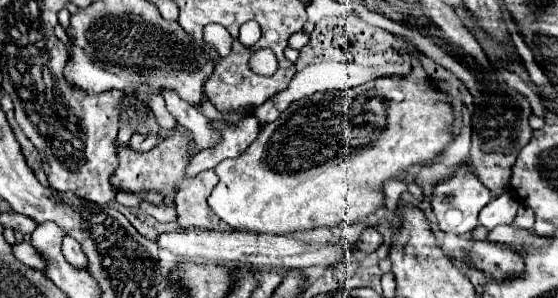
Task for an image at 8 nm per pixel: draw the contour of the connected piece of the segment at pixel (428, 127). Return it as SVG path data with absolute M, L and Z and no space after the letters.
M414 66L412 74L408 76L388 76L388 78L378 78L372 82L366 82L358 88L350 88L344 92L316 92L308 98L304 98L306 104L294 102L290 104L278 120L266 124L258 138L252 142L252 146L238 158L234 160L224 160L220 166L216 166L216 174L220 178L218 186L214 188L214 192L208 198L208 204L212 208L212 212L216 212L226 224L230 224L232 228L238 230L248 230L248 232L258 232L258 234L288 234L294 230L312 230L318 226L340 226L340 224L352 224L372 212L376 212L380 206L384 206L384 196L380 192L384 180L388 178L396 178L400 172L410 170L416 164L428 164L452 138L450 134L450 126L454 120L454 108L448 104L448 94L442 90L432 88L432 82L428 80L426 72L422 66Z

